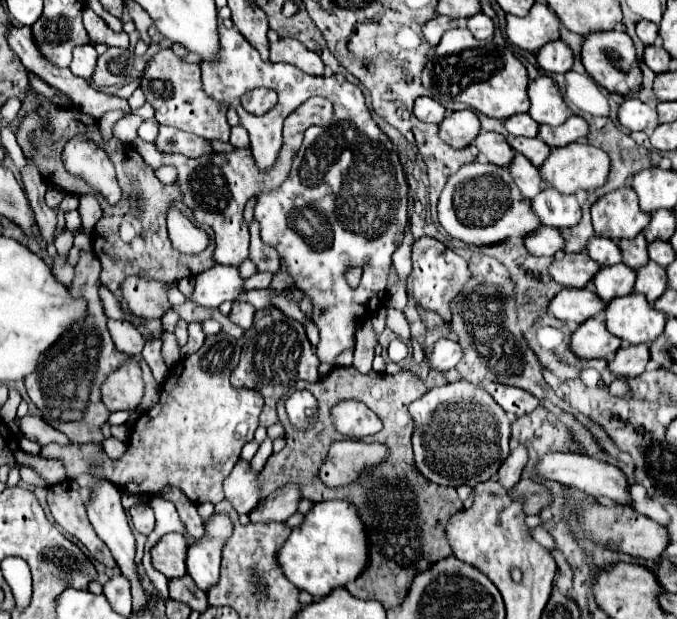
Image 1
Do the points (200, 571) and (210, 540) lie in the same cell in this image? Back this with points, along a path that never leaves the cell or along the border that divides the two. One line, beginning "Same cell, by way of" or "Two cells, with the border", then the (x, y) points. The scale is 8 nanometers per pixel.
Same cell, by way of (199, 568)

